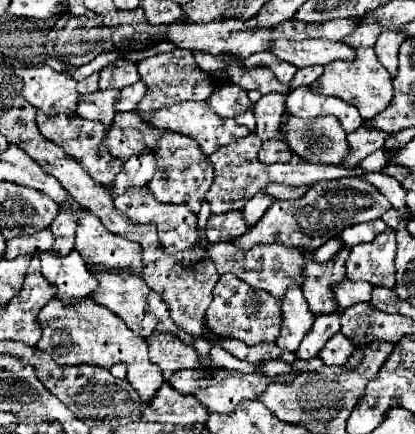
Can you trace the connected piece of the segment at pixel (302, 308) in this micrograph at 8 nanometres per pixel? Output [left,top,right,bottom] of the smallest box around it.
[277,285,315,351]

